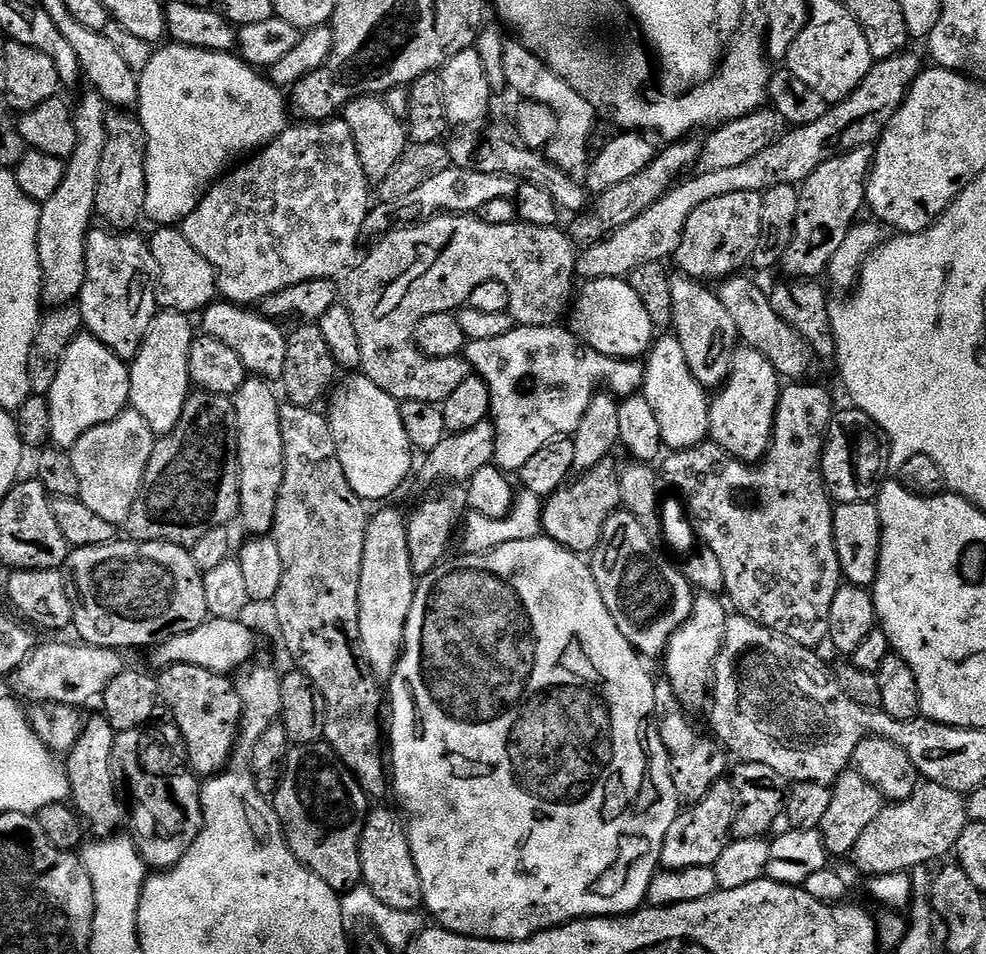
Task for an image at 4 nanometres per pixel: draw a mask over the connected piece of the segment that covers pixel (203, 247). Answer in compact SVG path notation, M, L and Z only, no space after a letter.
M343 118L299 123L293 123L285 128L284 133L273 144L268 145L267 148L259 149L247 162L233 167L231 171L221 176L205 192L200 200L200 205L182 221L182 231L186 242L190 242L190 246L194 246L194 250L198 250L198 254L202 254L202 258L206 258L206 262L210 262L210 266L214 266L216 287L219 295L225 301L241 306L256 306L270 294L278 294L290 286L298 286L307 280L331 280L339 277L339 272L343 273L353 263L354 257L357 255L356 243L362 240L364 223L370 211L370 203L368 204L370 182L362 170L362 162L358 158L358 146L354 142L354 134L350 130L350 126L346 126Z

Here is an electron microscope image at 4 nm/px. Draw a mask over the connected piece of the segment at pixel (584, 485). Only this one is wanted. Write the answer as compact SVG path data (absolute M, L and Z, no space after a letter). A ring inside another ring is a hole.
M615 459L598 462L589 472L577 475L567 486L559 488L553 496L543 501L544 513L540 516L539 527L543 535L549 536L564 548L577 554L591 553L600 540L606 522L621 507L620 473Z

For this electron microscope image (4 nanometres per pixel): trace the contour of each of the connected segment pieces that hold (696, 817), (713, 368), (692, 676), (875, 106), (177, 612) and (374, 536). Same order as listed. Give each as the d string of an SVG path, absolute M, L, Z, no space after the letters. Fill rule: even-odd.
M713 790L706 794L697 804L685 807L677 815L676 821L666 830L666 838L662 842L660 864L665 869L693 868L694 866L712 867L718 854L730 842L732 830L732 809L734 807L727 791Z
M676 274L670 278L670 286L673 304L672 328L685 353L688 367L694 378L698 378L698 382L706 390L719 389L729 376L729 371L732 369L732 356L740 340L734 319L722 304L719 295L716 295L713 291L711 293L707 289L709 288L707 285L683 274Z
M700 594L695 597L692 606L692 617L677 628L673 636L676 638L676 648L672 648L672 660L663 657L662 668L668 677L666 683L672 689L673 696L685 709L696 708L705 703L710 692L710 671L716 661L716 655L724 641L724 627L729 613L719 604L712 594Z
M903 50L885 60L875 61L866 78L845 100L833 103L825 116L818 118L818 122L805 125L808 132L804 132L804 168L818 170L818 166L831 156L867 148L879 141L888 125L895 121L896 113L912 89L912 83L926 67L925 57L910 51Z
M117 538L102 546L82 546L71 549L67 567L72 568L70 584L74 589L71 627L81 641L99 648L145 648L169 636L193 632L209 619L206 604L204 573L198 570L191 551L170 542L138 542Z
M384 508L373 515L366 530L366 550L362 558L362 582L358 590L358 630L360 654L377 678L391 677L404 651L404 627L414 602L418 577L410 566L408 521L396 508Z

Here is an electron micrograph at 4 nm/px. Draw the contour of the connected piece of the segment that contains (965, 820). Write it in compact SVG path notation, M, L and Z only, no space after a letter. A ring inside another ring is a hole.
M920 782L911 796L889 803L878 818L862 830L862 836L851 850L850 860L868 878L895 872L911 873L912 868L923 869L931 860L943 861L943 856L955 849L962 830L969 822L968 806L961 793L946 786Z

